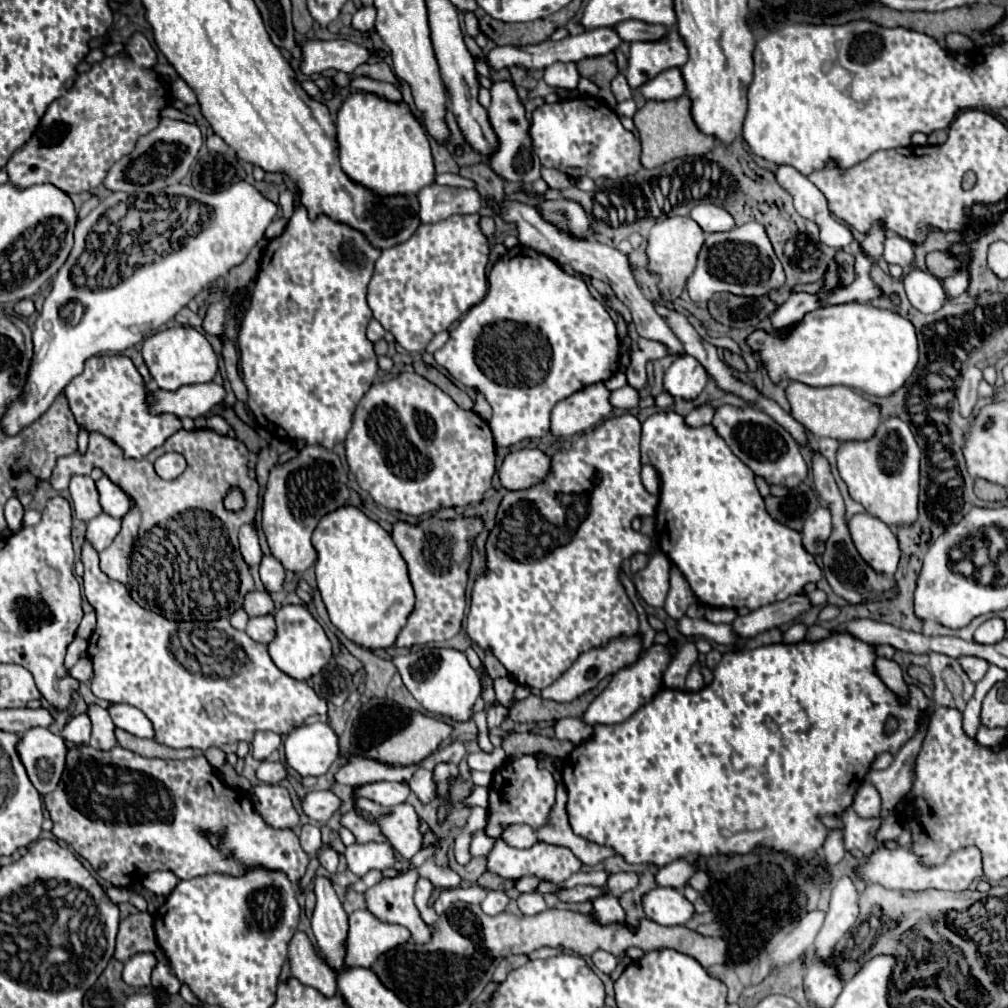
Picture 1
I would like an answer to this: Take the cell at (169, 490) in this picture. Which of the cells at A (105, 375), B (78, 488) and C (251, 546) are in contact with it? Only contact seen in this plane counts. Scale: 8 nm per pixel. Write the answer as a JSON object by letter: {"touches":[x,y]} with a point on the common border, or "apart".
{"A":{"touches":[122,448]},"B":{"touches":[75,475]},"C":{"touches":[238,543]}}

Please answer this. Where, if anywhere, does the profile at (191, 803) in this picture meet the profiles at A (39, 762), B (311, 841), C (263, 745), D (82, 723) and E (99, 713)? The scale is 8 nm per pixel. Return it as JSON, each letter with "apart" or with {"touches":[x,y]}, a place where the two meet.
{"A":{"touches":[61,775]},"B":{"touches":[302,846]},"C":"apart","D":{"touches":[78,745]},"E":{"touches":[101,749]}}

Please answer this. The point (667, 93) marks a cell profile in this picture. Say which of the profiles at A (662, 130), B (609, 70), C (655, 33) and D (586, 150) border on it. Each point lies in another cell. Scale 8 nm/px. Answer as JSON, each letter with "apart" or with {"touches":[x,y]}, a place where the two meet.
{"A":{"touches":[664,100]},"B":"apart","C":"apart","D":"apart"}

